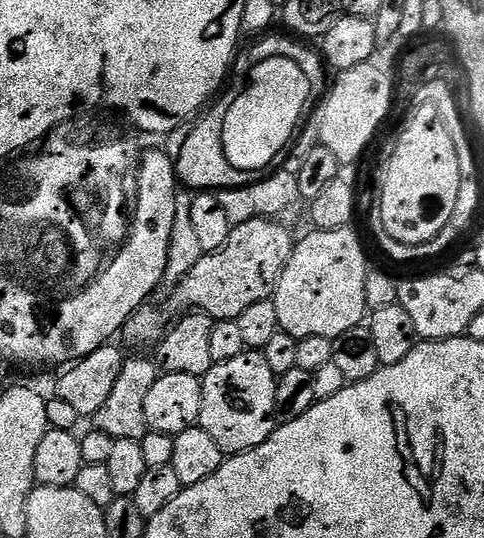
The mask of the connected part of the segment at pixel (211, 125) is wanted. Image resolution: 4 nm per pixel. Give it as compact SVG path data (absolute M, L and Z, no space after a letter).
M219 96L189 126L190 134L182 141L182 150L176 153L178 180L190 191L217 191L219 189L235 189L251 185L255 180L253 173L241 173L237 164L226 154L226 116L231 116L232 101Z

